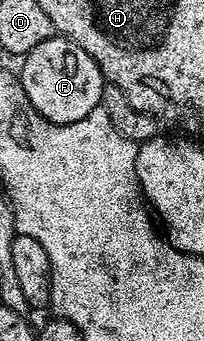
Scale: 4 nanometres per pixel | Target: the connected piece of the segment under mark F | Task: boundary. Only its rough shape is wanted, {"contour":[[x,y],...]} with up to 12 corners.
{"contour":[[55,35],[25,54],[20,80],[54,125],[102,104],[94,57]]}

